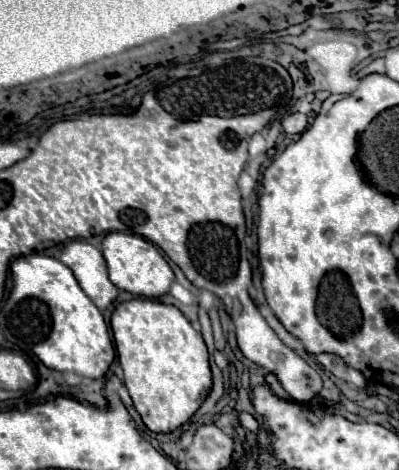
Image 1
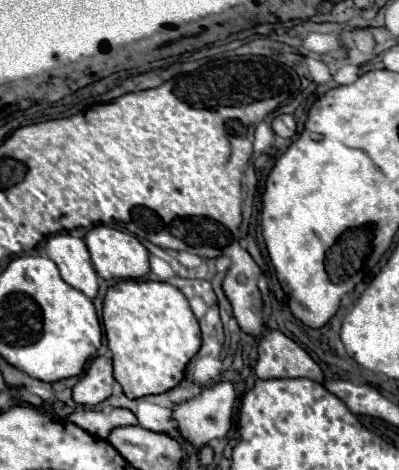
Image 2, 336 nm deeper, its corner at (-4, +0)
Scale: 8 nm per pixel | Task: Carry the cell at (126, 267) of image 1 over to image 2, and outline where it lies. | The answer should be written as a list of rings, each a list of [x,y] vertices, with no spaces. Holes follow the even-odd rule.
[[[94,226],[88,230],[88,234],[84,236],[84,242],[88,246],[90,258],[92,258],[92,266],[96,270],[96,274],[104,280],[112,280],[112,278],[142,278],[144,274],[150,272],[150,264],[148,264],[148,250],[132,236],[120,230],[114,230],[110,226]]]

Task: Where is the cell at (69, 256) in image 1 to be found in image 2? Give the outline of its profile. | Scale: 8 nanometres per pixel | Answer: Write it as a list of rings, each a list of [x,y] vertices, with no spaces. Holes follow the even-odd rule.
[[[70,234],[48,236],[44,242],[44,252],[50,260],[56,262],[66,284],[80,290],[88,298],[98,294],[98,276],[92,270],[88,248],[84,246],[82,238]]]

